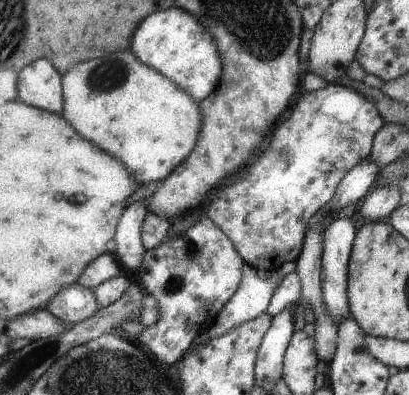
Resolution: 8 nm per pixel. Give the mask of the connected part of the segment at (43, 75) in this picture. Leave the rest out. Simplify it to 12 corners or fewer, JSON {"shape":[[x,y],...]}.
{"shape":[[47,59],[18,73],[18,101],[62,113],[61,75]]}

